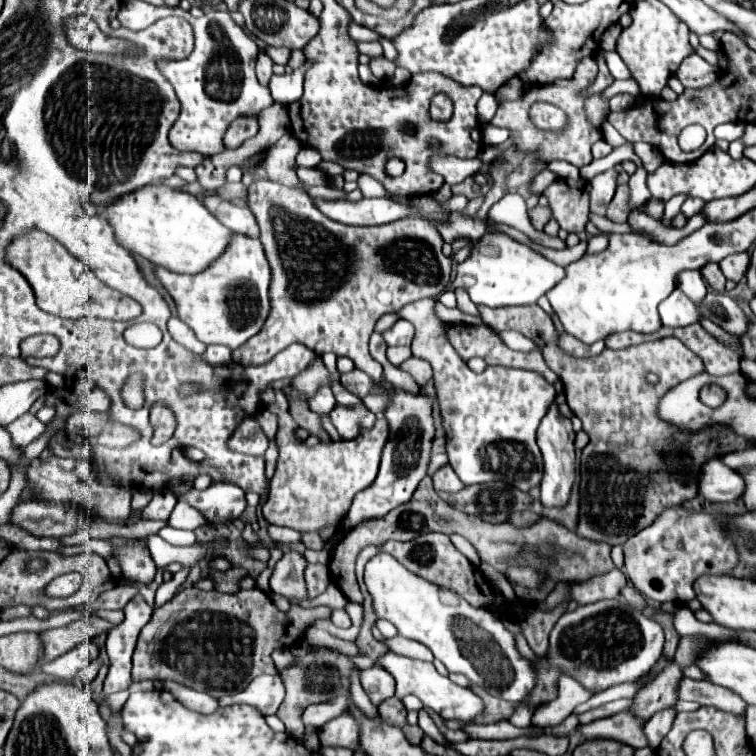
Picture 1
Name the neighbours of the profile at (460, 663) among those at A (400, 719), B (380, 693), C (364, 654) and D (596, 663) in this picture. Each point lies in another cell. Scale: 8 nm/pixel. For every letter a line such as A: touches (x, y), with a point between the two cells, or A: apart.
A: apart
B: apart
C: touches (374, 613)
D: touches (534, 686)

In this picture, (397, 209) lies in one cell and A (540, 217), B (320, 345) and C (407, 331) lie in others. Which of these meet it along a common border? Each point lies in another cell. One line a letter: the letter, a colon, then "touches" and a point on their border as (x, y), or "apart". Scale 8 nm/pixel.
A: apart
B: touches (362, 225)
C: apart

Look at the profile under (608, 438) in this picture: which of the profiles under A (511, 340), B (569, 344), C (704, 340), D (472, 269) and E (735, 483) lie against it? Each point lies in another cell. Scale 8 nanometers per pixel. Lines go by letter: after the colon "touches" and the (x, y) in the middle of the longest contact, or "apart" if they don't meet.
A: touches (523, 335)
B: touches (576, 357)
C: touches (689, 349)
D: touches (506, 306)
E: touches (700, 472)

